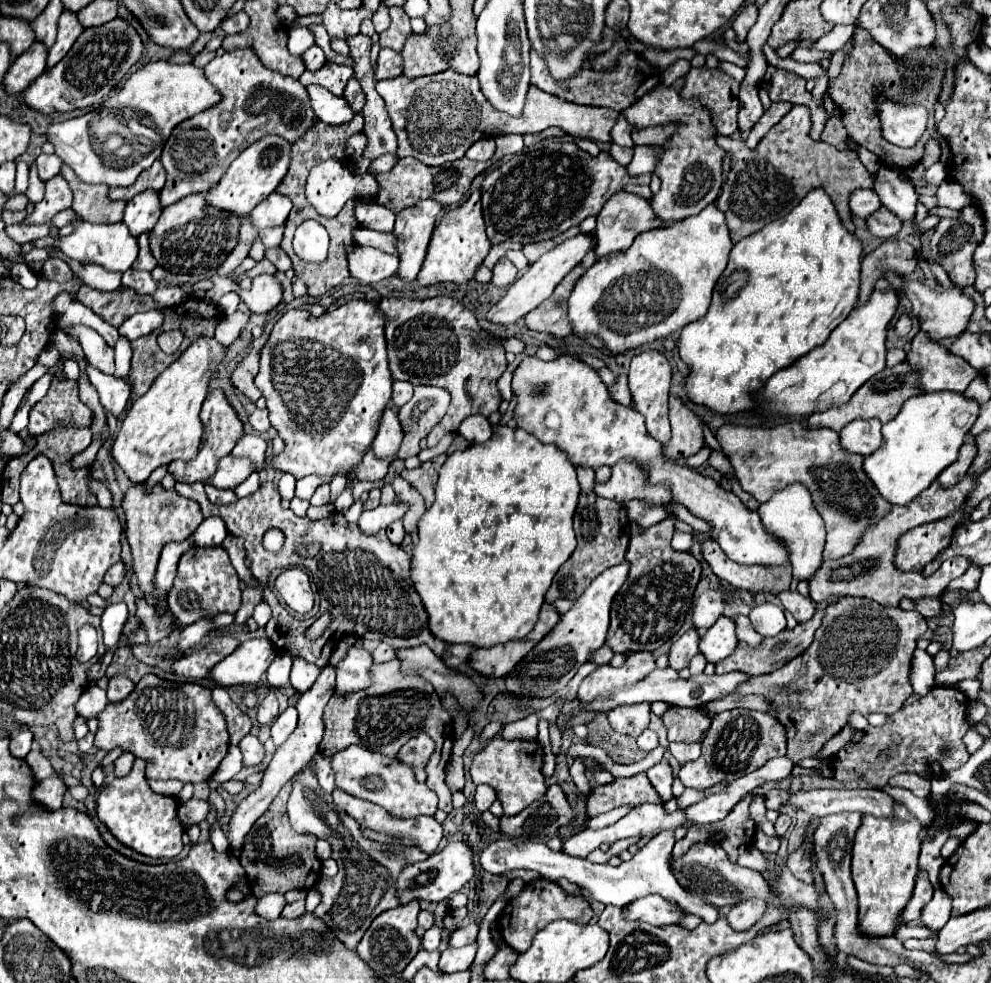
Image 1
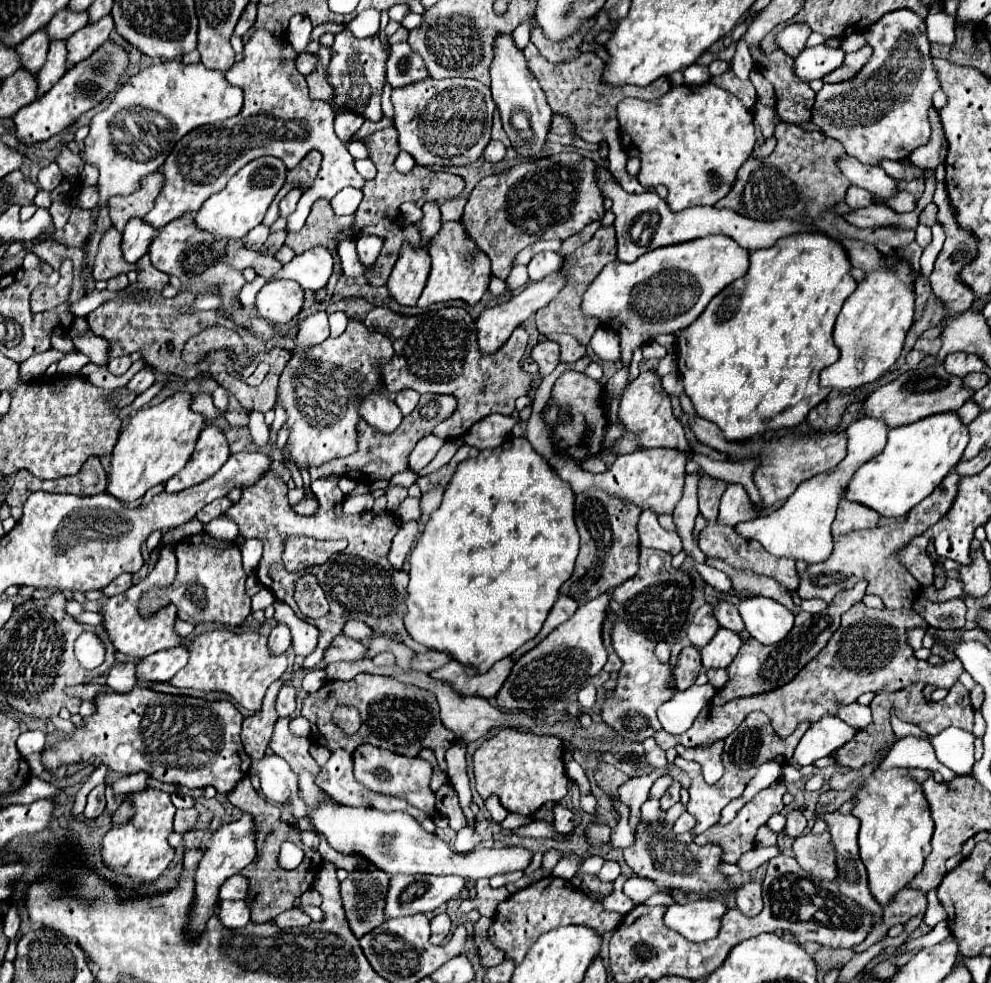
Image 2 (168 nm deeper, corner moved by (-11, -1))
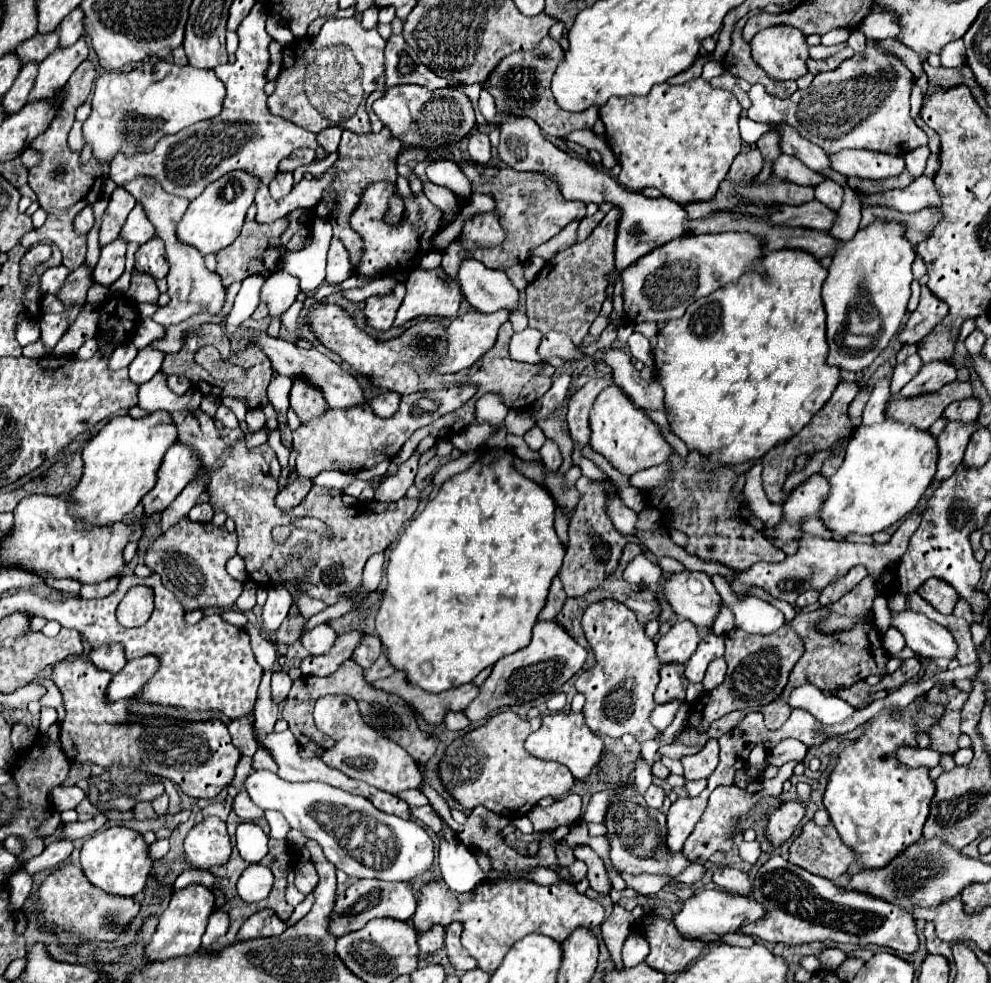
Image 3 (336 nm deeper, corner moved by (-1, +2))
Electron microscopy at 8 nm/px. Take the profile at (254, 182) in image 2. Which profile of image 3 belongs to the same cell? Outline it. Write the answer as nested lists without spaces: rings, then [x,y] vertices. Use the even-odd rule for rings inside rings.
[[[246,171],[226,173],[224,177],[216,179],[190,203],[188,211],[178,223],[178,239],[188,245],[194,245],[202,255],[218,253],[220,249],[228,247],[238,237],[246,219],[246,211],[254,203],[254,195],[260,185],[262,181],[258,181],[252,173]]]

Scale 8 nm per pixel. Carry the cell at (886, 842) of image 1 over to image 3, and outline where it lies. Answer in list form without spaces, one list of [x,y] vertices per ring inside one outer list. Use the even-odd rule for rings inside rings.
[[[922,701],[920,711],[916,711],[916,703],[910,703],[902,709],[902,719],[896,721],[890,717],[890,709],[884,709],[872,719],[864,735],[840,753],[840,761],[824,793],[824,805],[842,841],[854,849],[858,869],[882,869],[882,865],[890,863],[902,849],[908,849],[922,837],[934,783],[926,767],[910,769],[894,759],[894,753],[900,745],[916,745],[914,725],[926,731],[942,711],[942,705],[928,701]]]

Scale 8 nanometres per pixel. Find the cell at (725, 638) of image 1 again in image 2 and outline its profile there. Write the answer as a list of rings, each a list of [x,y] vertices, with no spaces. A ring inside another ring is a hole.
[[[720,628],[716,636],[710,640],[708,646],[702,648],[702,666],[706,670],[710,668],[728,668],[734,656],[740,650],[740,638],[734,632],[728,632]]]

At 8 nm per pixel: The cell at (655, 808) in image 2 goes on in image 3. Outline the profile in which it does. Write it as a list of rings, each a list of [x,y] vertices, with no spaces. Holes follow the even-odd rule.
[[[644,759],[636,761],[636,793],[644,795],[644,791],[652,785],[652,775],[650,775],[650,765]]]

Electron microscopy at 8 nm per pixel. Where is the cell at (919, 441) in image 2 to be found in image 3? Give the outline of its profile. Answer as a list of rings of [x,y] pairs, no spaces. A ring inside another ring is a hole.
[[[886,419],[878,425],[860,425],[848,447],[846,457],[840,469],[830,477],[830,495],[824,501],[824,509],[820,513],[820,519],[828,525],[828,529],[834,531],[834,539],[846,539],[848,533],[862,533],[872,535],[876,531],[882,531],[896,521],[904,519],[918,503],[918,499],[924,495],[924,491],[930,487],[934,479],[934,469],[938,463],[938,441],[934,435],[930,435],[928,429],[918,429],[916,425],[898,423],[892,419]]]

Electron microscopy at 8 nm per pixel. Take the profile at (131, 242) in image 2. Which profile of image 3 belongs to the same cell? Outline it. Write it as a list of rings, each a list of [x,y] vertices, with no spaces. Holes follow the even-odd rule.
[[[118,237],[110,245],[102,247],[100,259],[94,267],[94,281],[100,285],[112,285],[122,273],[124,273],[124,255],[126,255],[128,243]]]

